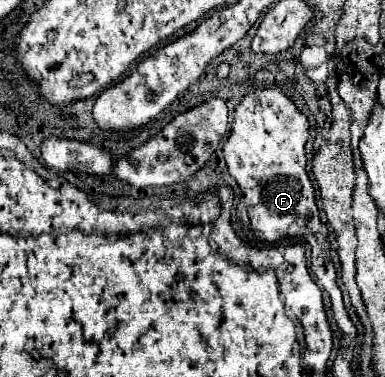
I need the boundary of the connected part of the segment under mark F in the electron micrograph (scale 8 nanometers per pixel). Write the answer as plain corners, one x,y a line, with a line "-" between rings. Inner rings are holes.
278,87
254,91
254,93
244,95
244,99
238,103
238,107
234,111
234,121
230,127
230,137
224,143
222,151
224,151
224,161
228,165
228,171
238,181
238,187
242,191
240,207
246,211
252,229
258,231
260,237
266,241
266,225
290,225
288,235
298,241
308,241
308,245
310,245
310,253
312,253
310,263
312,263
312,271
316,275
318,285
330,293
332,305
340,303
338,307
342,307
342,291
336,283
338,273
336,273
336,267
334,267
334,261
330,255
328,227
320,221
316,199
314,199
314,187
306,173
304,145
310,135
308,129
310,129
310,123
308,123
306,115
302,111
298,111
298,107

